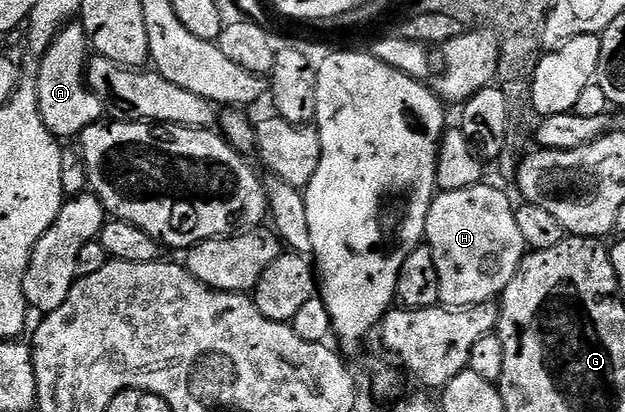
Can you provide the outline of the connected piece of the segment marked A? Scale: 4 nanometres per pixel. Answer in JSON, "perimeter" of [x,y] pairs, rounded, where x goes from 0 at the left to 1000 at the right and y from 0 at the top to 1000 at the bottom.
{"perimeter":[[[110,53],[104,58],[83,97],[77,124],[62,138],[64,167],[54,175],[58,189],[58,216],[61,218],[61,267],[67,277],[67,296],[74,296],[74,316],[80,316],[85,330],[104,335],[102,330],[126,333],[128,323],[138,318],[146,301],[158,301],[168,289],[166,245],[152,233],[141,209],[138,182],[138,138],[142,133],[144,109],[141,85],[134,78],[133,58]]]}

